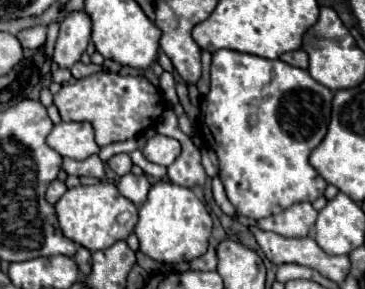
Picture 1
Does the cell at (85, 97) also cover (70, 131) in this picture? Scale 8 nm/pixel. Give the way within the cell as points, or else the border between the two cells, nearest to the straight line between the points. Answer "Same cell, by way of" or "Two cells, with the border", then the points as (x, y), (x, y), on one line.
Two cells, with the border (62, 121), (91, 122), (94, 130), (94, 141), (97, 141), (97, 144), (100, 147)

